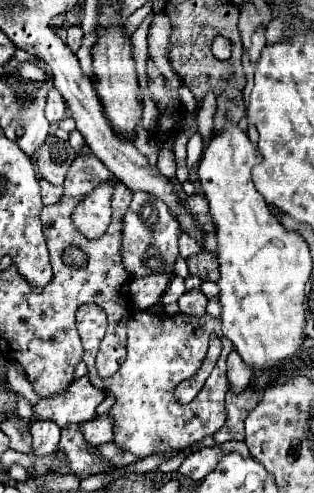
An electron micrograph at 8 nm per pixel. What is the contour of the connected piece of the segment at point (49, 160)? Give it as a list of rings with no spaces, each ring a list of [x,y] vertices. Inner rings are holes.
[[[50,135],[36,155],[40,177],[52,185],[62,185],[64,175],[70,163],[74,161],[74,157],[76,157],[76,151],[68,145],[68,141],[60,141],[58,137]]]

